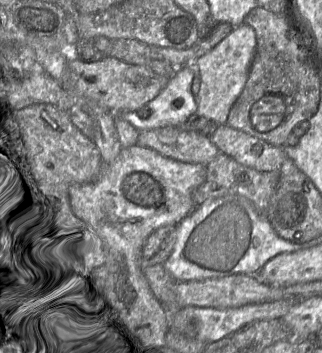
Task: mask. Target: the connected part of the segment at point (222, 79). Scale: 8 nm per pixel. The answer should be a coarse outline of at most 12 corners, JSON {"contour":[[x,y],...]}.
{"contour":[[243,23],[196,59],[197,113],[226,124],[256,52]]}

